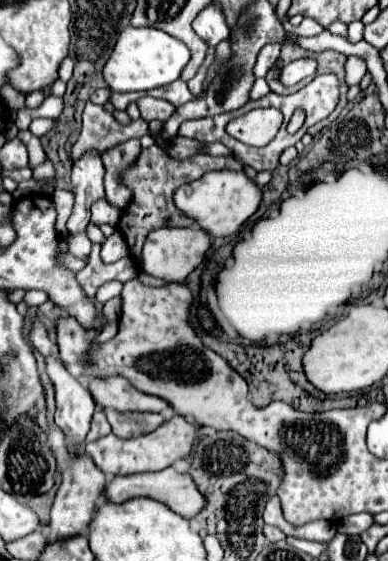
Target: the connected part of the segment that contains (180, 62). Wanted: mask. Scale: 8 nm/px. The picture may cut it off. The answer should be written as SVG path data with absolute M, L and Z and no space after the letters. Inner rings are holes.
M126 26L118 36L118 42L102 70L104 80L114 92L138 92L166 86L180 78L182 68L190 60L190 50L174 36L158 28L136 28Z

